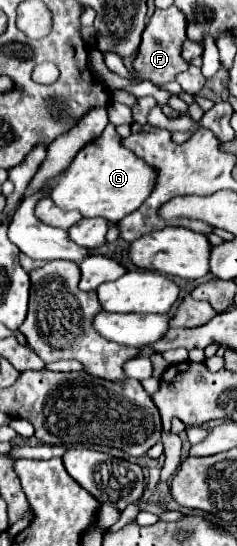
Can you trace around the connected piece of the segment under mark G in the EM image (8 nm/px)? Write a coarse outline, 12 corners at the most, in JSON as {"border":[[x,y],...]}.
{"border":[[112,123],[50,177],[64,211],[120,221],[156,171]]}

